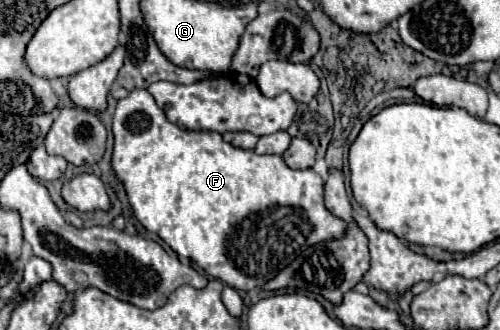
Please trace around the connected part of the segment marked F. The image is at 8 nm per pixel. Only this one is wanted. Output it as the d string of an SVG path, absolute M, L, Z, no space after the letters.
M133 90L127 98L119 100L117 110L113 114L113 136L115 136L115 148L113 148L113 160L111 166L115 170L115 174L121 178L121 182L125 184L131 208L137 216L137 220L149 230L159 234L159 238L173 250L177 252L177 256L181 258L189 258L191 262L195 262L197 266L201 266L209 276L229 284L235 290L243 290L249 292L253 288L263 288L273 276L275 276L275 266L289 260L289 256L293 256L297 252L297 246L313 246L321 240L331 240L331 238L339 238L345 232L345 222L337 216L333 216L325 206L323 206L323 188L325 182L319 174L315 174L311 168L309 170L291 170L285 160L281 156L259 156L253 150L243 150L243 148L235 148L231 144L227 144L219 132L211 132L211 130L183 130L177 124L169 122L165 112L157 106L157 102L153 100L153 96L147 90Z

